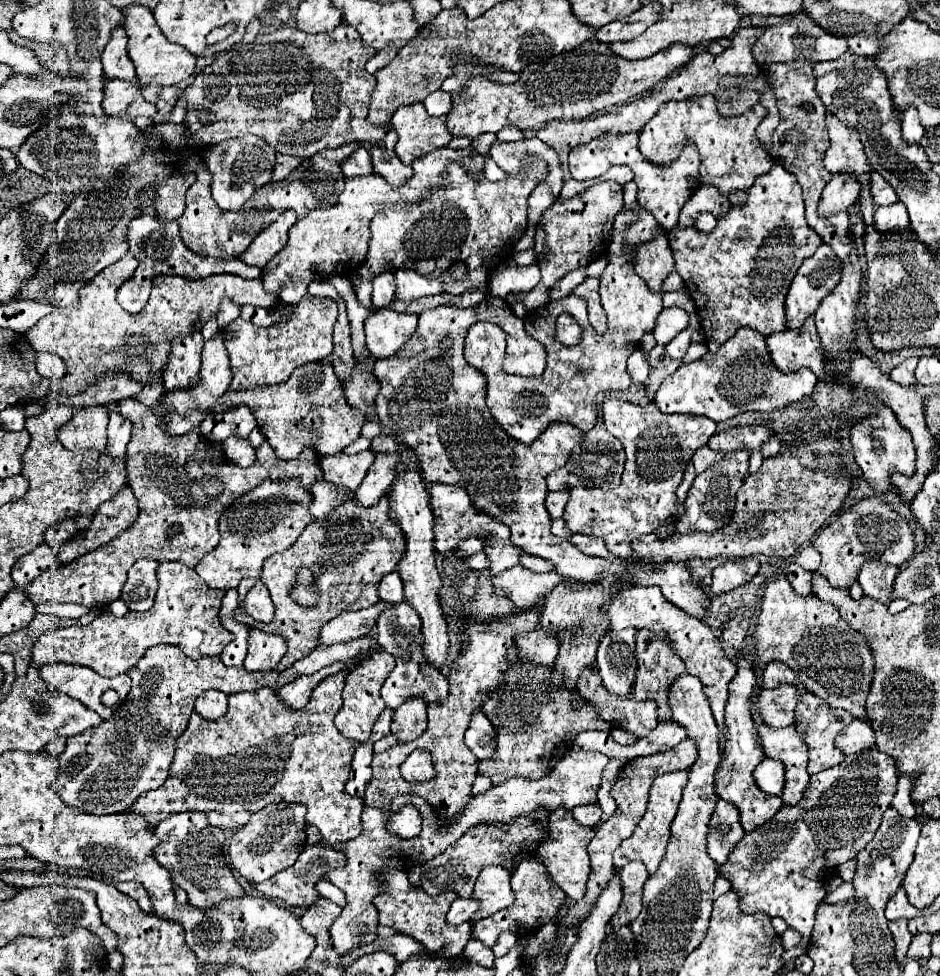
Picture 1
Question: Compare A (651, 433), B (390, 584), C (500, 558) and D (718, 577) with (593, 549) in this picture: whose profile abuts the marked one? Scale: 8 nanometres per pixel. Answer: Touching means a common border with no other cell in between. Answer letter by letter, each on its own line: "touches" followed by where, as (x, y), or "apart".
A: touches (596, 536)
B: apart
C: apart
D: apart

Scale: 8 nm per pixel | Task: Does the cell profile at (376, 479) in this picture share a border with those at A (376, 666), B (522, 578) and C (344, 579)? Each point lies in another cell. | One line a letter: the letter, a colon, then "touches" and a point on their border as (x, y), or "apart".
A: apart
B: apart
C: touches (368, 506)

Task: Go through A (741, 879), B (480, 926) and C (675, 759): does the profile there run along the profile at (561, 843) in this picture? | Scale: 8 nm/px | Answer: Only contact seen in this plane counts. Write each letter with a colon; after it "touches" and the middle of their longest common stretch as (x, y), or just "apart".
A: apart
B: touches (559, 887)
C: touches (589, 870)

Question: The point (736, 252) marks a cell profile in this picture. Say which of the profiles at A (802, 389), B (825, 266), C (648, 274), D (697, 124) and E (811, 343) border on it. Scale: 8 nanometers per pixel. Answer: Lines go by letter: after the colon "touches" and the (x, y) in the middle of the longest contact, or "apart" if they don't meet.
A: touches (735, 334)
B: touches (792, 281)
C: touches (671, 251)
D: touches (758, 175)
E: touches (776, 331)

